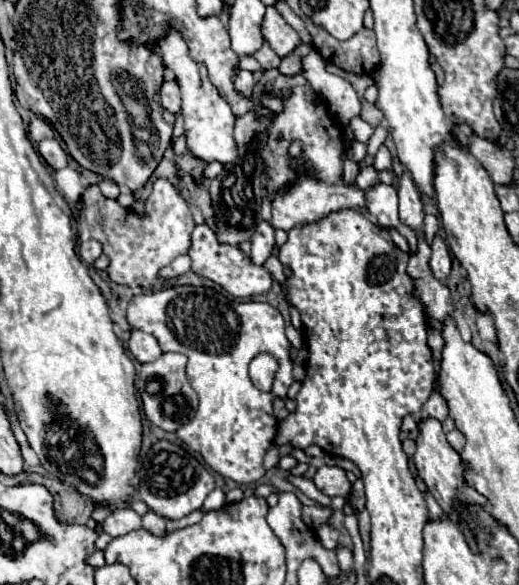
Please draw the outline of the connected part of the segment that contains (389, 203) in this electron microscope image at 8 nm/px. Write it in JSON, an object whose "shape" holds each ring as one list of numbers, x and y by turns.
{"shape":[[375,185,373,189,365,191,367,197,367,207,365,211,369,211,371,215,375,215,379,219,381,227,395,227,411,245,411,253,415,253,415,229,403,225,399,221,399,213,397,213,397,191,393,185]]}

